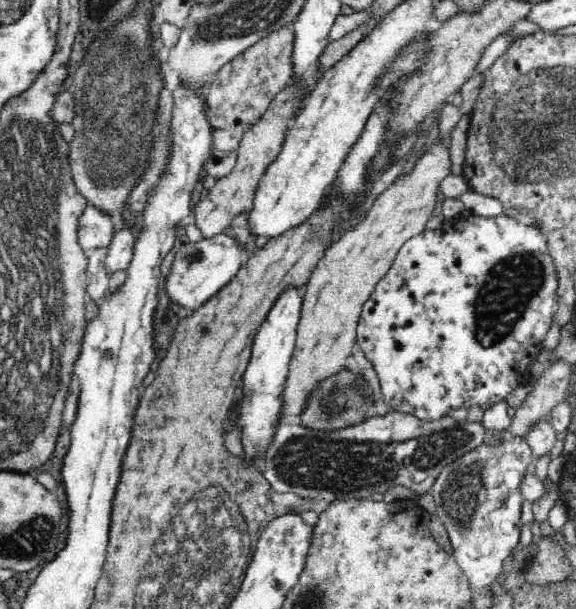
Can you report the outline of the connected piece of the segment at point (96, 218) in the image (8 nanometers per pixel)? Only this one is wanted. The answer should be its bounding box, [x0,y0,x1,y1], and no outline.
[78,205,117,254]

